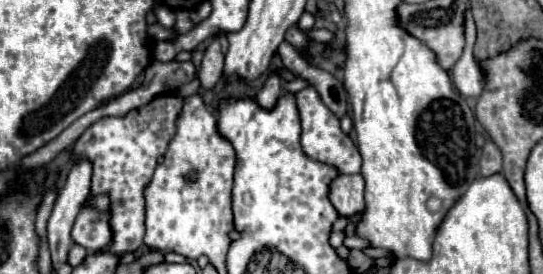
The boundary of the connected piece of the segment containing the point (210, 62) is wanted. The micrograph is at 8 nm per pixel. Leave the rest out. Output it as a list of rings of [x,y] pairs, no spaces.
[[[214,35],[212,43],[204,51],[202,67],[200,67],[200,73],[198,73],[198,79],[200,79],[204,89],[212,89],[216,85],[216,81],[222,77],[226,51],[228,51],[226,35]]]

